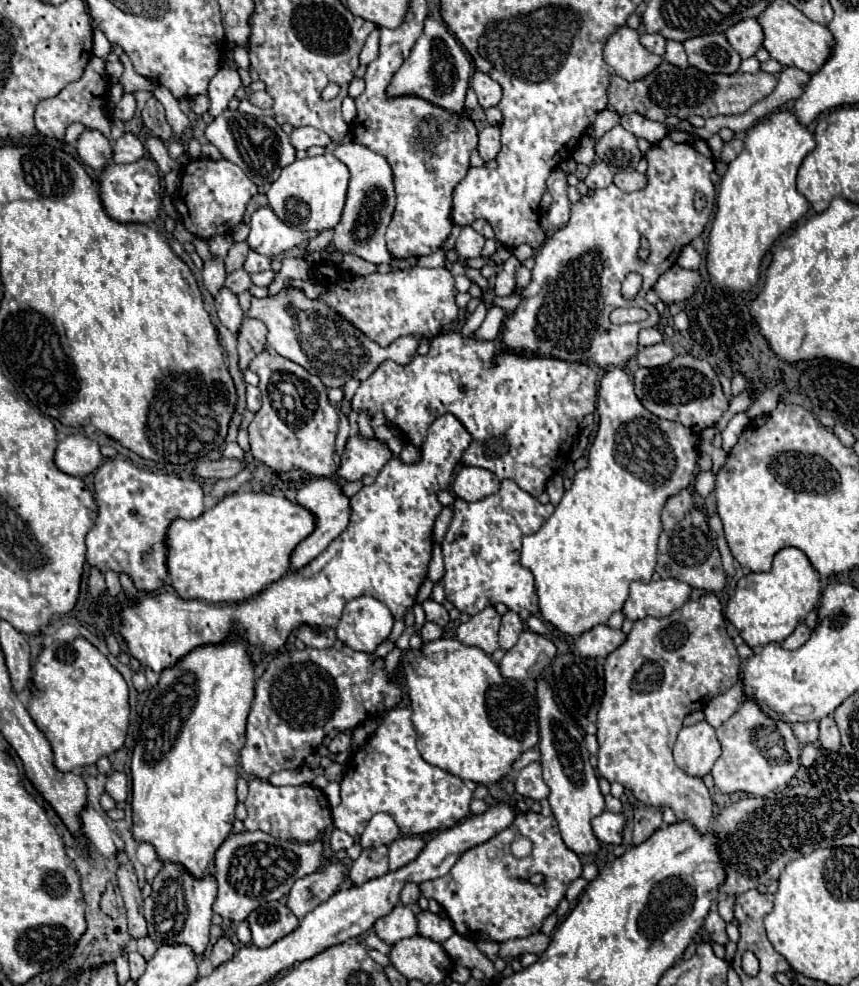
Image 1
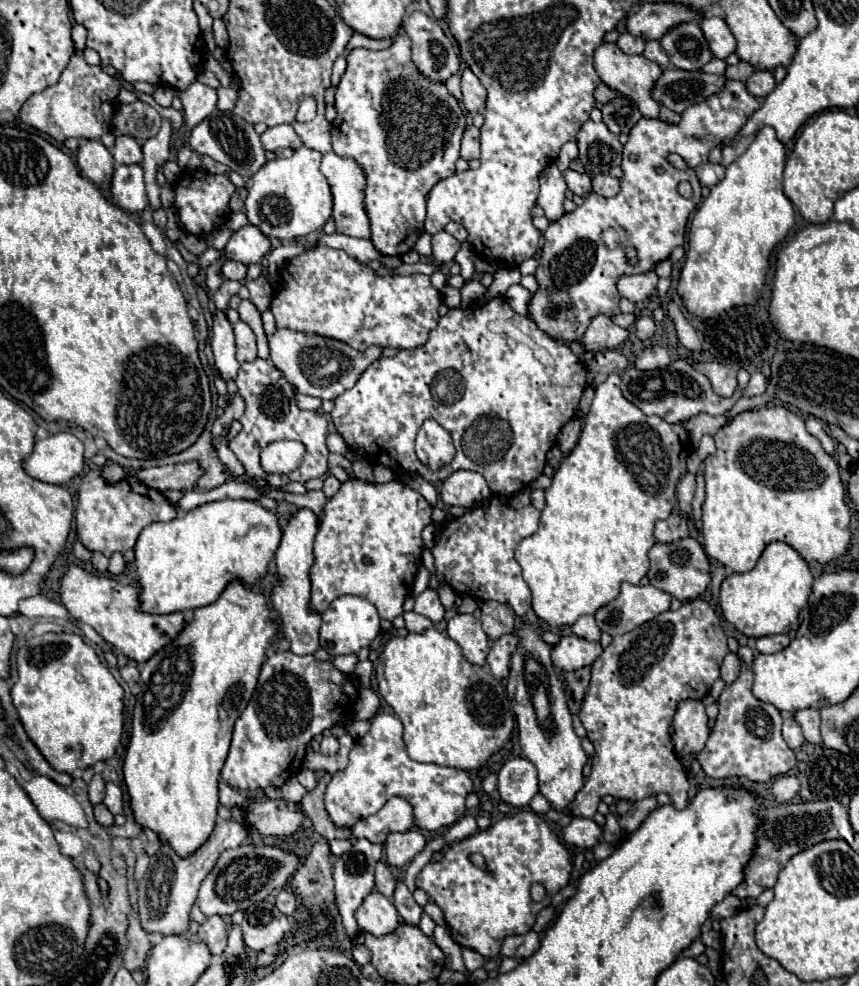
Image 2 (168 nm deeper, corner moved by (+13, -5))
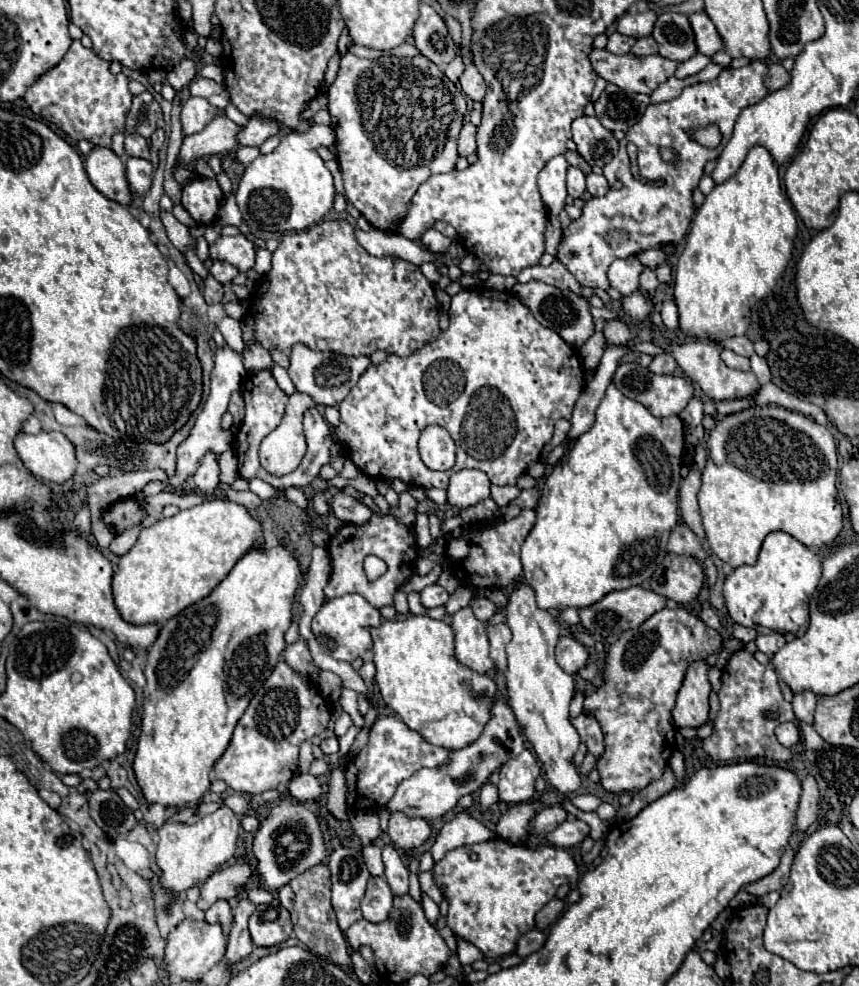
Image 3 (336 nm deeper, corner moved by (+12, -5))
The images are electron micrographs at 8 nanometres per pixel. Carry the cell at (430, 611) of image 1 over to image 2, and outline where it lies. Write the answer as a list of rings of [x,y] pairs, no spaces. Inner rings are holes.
[[[426,589],[422,591],[418,597],[416,597],[416,603],[414,603],[414,613],[420,613],[424,617],[428,617],[432,623],[440,623],[444,619],[444,607],[438,599],[438,593],[432,591],[432,589]]]

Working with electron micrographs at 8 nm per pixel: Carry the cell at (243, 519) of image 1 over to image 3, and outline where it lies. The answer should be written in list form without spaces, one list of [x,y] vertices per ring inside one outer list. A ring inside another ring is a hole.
[[[213,499],[191,509],[183,509],[169,519],[159,519],[151,527],[141,529],[135,545],[119,557],[115,575],[113,575],[113,599],[127,623],[147,625],[147,623],[165,623],[173,615],[181,613],[185,607],[203,599],[213,591],[221,579],[231,571],[231,567],[241,559],[245,551],[255,545],[263,545],[263,533],[259,523],[249,515],[243,505],[237,505],[227,499]]]

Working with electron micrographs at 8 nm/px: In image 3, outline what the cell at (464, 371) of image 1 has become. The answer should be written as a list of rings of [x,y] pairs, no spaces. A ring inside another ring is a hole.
[[[461,289],[457,295],[451,297],[451,309],[449,309],[449,327],[445,331],[441,331],[441,335],[433,341],[427,343],[423,349],[415,351],[409,357],[399,357],[399,355],[387,355],[387,359],[381,365],[371,365],[361,379],[357,381],[357,385],[351,389],[349,397],[339,405],[341,411],[341,425],[335,429],[335,437],[341,443],[345,455],[359,467],[359,471],[371,479],[385,479],[385,481],[393,481],[393,479],[401,479],[407,485],[413,487],[421,487],[421,489],[431,489],[431,487],[441,487],[445,489],[449,483],[451,473],[465,469],[465,467],[475,467],[481,469],[483,473],[487,473],[489,481],[493,485],[515,485],[517,477],[525,473],[529,463],[539,461],[543,447],[551,441],[553,437],[553,425],[557,419],[565,417],[571,419],[573,413],[573,405],[577,401],[577,397],[581,395],[585,387],[583,381],[583,367],[579,363],[577,353],[551,329],[545,329],[529,311],[529,307],[525,307],[513,293],[503,293],[503,291],[495,291],[495,289]],[[429,425],[439,425],[443,429],[449,431],[449,435],[455,441],[457,447],[457,461],[451,469],[451,473],[433,473],[433,469],[425,467],[419,455],[418,440],[421,432]]]

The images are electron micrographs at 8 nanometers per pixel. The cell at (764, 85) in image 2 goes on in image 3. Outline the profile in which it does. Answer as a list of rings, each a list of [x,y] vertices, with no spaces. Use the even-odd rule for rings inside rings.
[[[771,63],[767,77],[765,77],[765,85],[769,87],[769,91],[777,91],[781,87],[785,87],[789,83],[789,71],[781,65],[781,63]]]

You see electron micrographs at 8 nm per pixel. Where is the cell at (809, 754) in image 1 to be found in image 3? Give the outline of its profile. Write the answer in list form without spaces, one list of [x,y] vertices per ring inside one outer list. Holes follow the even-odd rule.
[[[808,774],[803,779],[803,793],[801,793],[795,829],[807,831],[807,827],[817,819],[817,815],[819,815],[819,789],[817,789],[817,781]]]

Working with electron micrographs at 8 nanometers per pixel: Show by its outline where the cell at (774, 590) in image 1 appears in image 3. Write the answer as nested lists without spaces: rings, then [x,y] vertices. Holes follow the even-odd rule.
[[[773,531],[765,537],[755,565],[737,567],[723,585],[725,605],[731,619],[743,627],[771,629],[779,633],[797,633],[797,625],[789,613],[801,605],[821,579],[821,557],[801,541],[783,531]]]

